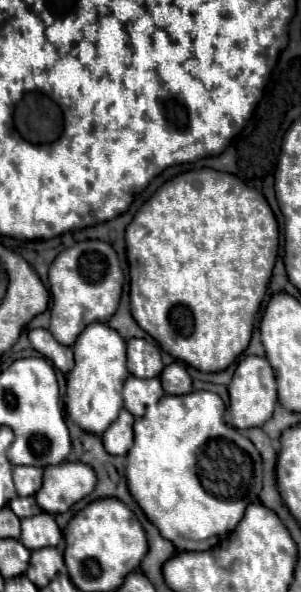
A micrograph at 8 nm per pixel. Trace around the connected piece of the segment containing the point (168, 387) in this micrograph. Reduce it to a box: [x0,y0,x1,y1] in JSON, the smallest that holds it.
[160,363,192,395]

